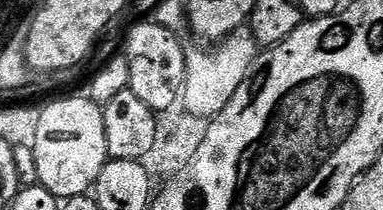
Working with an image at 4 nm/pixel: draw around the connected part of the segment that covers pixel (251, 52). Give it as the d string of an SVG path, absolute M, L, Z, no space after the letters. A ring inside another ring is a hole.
M241 28L235 34L228 35L219 44L213 45L212 50L187 51L186 76L184 77L184 92L182 95L183 109L205 120L222 112L226 104L230 104L230 96L242 84L242 80L252 69L256 61L258 47L251 29Z

